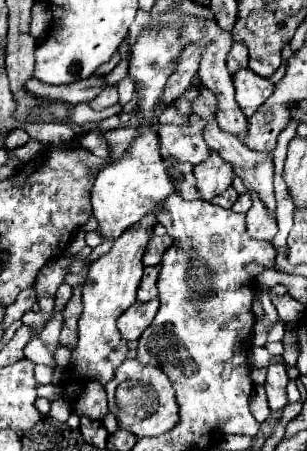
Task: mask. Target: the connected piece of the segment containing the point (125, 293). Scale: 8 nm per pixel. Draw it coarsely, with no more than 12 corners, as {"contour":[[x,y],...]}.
{"contour":[[148,212],[90,266],[76,374],[112,380],[128,342],[116,320],[136,302]]}

